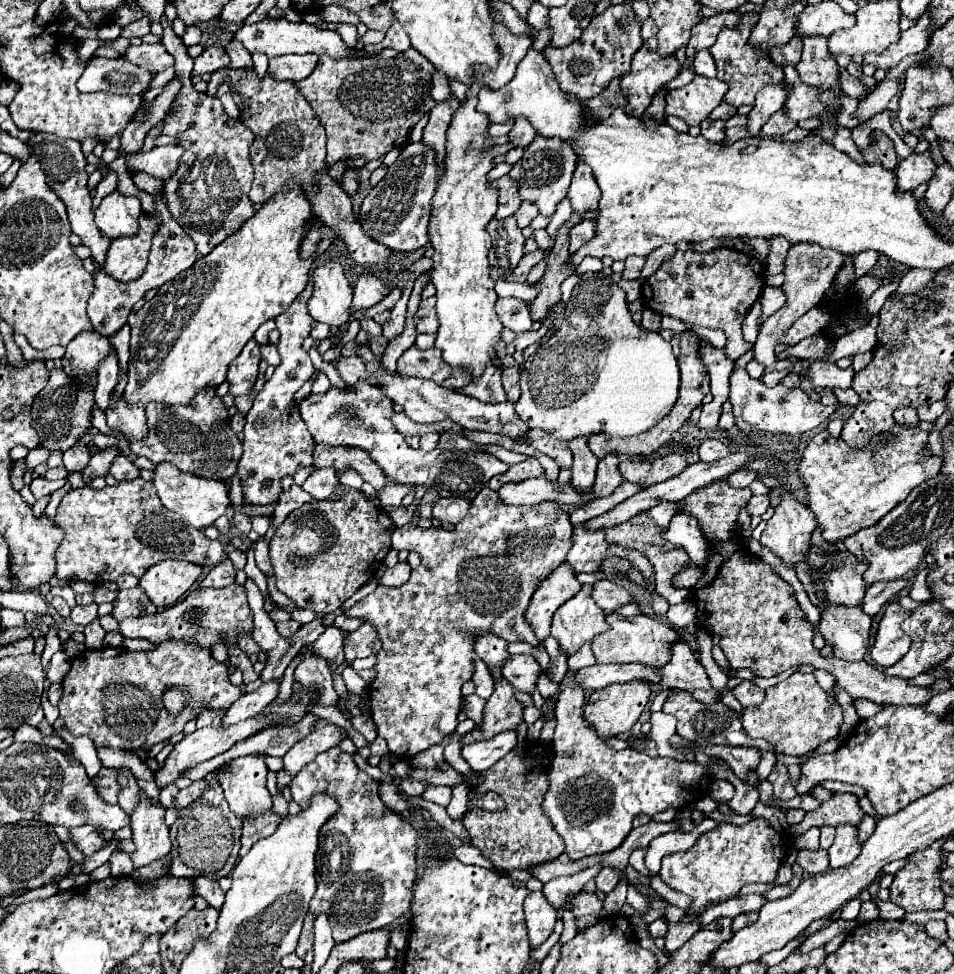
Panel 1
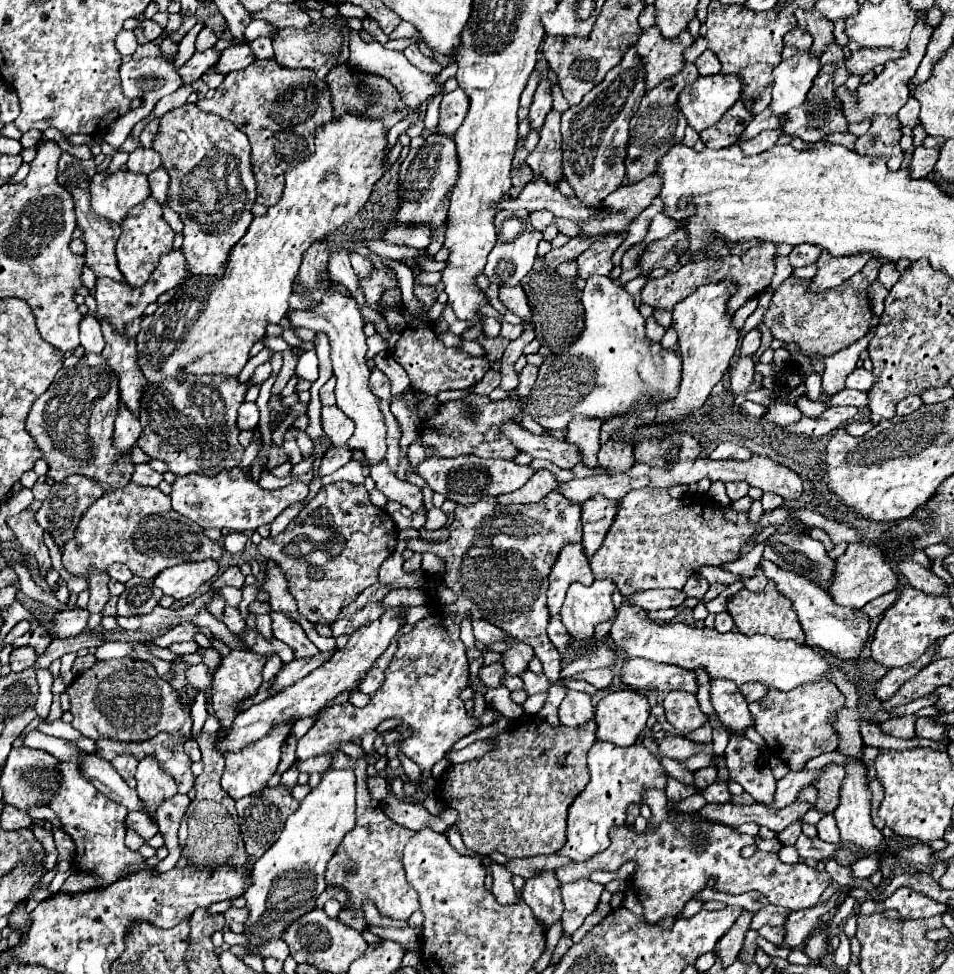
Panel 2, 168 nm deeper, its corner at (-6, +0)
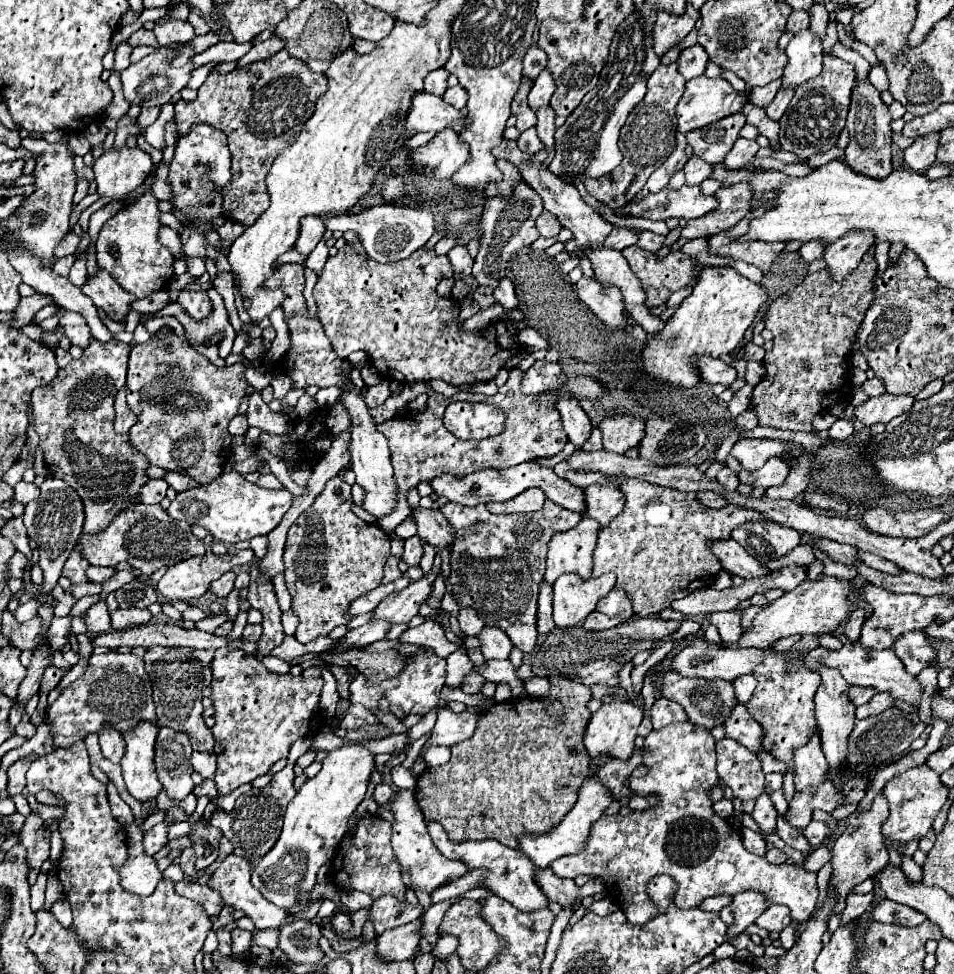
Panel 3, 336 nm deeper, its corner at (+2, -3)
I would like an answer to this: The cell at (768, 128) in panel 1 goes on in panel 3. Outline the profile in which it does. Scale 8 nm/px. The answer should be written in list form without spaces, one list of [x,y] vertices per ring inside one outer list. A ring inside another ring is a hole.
[[[738,137],[734,141],[734,147],[730,149],[730,153],[724,159],[726,167],[744,167],[750,159],[754,159],[756,151],[760,149],[760,145],[756,143],[756,139],[744,139]]]

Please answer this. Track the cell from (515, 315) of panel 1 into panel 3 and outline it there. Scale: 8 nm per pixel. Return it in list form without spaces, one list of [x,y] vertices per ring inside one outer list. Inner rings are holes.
[[[510,279],[500,281],[500,285],[494,289],[494,297],[506,311],[518,309],[518,299],[516,299],[516,293],[514,293],[514,287],[512,287]]]

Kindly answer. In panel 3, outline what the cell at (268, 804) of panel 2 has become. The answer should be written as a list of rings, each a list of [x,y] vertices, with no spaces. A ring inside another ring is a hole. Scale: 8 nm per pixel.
[[[306,736],[294,742],[289,751],[286,767],[280,773],[274,775],[270,785],[266,785],[264,789],[252,789],[252,791],[240,795],[230,813],[218,813],[218,815],[212,817],[212,825],[222,829],[222,833],[230,839],[234,849],[242,849],[248,857],[252,857],[252,861],[266,855],[274,847],[274,843],[276,843],[276,839],[282,831],[284,811],[296,795],[296,789],[294,789],[294,783],[292,783],[294,781],[293,768],[300,755],[310,748],[312,739],[310,736]]]

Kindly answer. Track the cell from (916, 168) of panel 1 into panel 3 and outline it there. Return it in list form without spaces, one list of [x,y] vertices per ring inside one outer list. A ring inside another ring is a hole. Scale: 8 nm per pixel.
[[[938,133],[922,135],[914,141],[912,147],[904,151],[904,161],[916,171],[926,173],[926,169],[936,161],[936,149],[938,149]]]

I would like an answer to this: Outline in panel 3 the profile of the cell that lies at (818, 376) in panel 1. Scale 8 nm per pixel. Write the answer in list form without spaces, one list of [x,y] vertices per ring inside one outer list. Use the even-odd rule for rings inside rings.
[[[866,379],[862,385],[860,385],[860,389],[868,395],[868,397],[878,397],[878,395],[882,395],[884,393],[884,385],[880,383],[880,379]]]

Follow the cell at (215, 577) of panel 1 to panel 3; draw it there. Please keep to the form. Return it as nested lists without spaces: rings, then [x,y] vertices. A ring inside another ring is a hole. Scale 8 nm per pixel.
[[[228,571],[226,575],[222,575],[220,579],[216,579],[216,581],[210,583],[210,591],[216,597],[226,597],[232,591],[232,587],[234,587],[234,579],[236,579],[236,573],[234,571]]]

